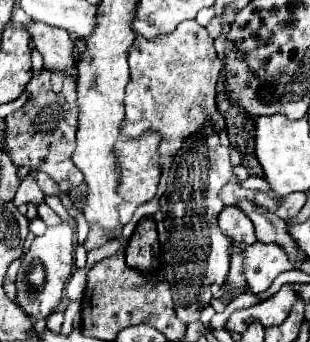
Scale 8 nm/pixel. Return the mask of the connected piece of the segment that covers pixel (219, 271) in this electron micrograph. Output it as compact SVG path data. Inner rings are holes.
M204 127L198 135L192 135L180 153L170 161L168 189L160 199L160 211L166 215L164 225L170 241L164 243L164 263L168 281L172 285L176 313L184 323L198 321L200 311L212 301L210 287L226 281L232 241L218 229L218 213L224 207L218 191L232 179L234 173L230 151L220 145L218 135L210 127Z

